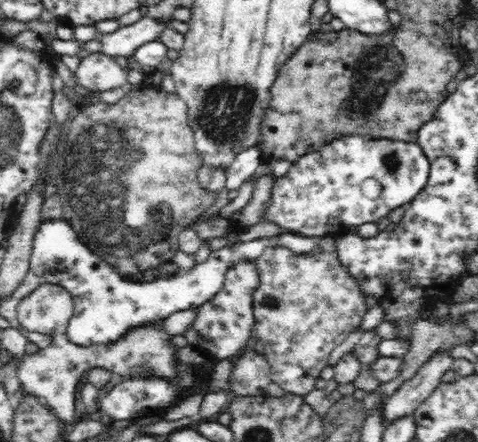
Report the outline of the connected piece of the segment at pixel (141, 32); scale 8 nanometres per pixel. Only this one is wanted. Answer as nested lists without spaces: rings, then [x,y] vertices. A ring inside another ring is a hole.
[[[141,17],[137,23],[120,27],[113,33],[102,34],[98,40],[101,52],[110,57],[130,57],[144,43],[158,40],[160,33],[171,21],[156,21],[151,17]]]

